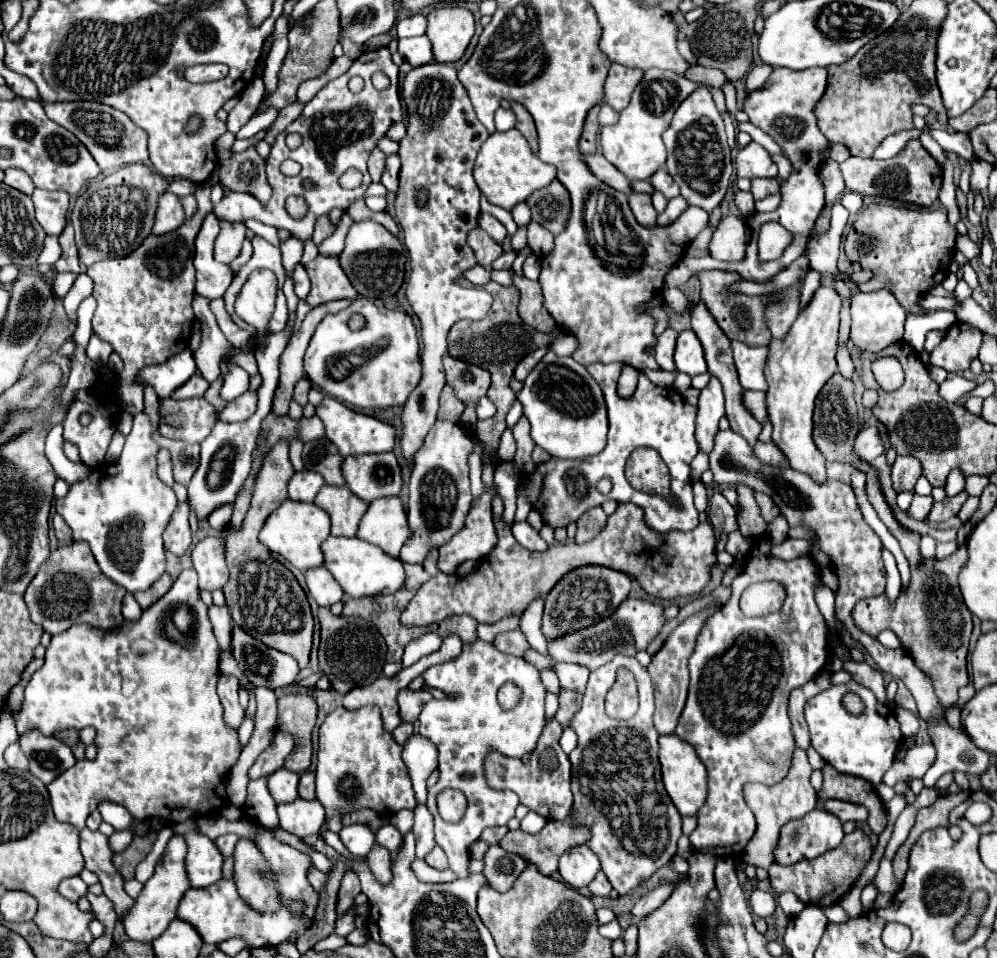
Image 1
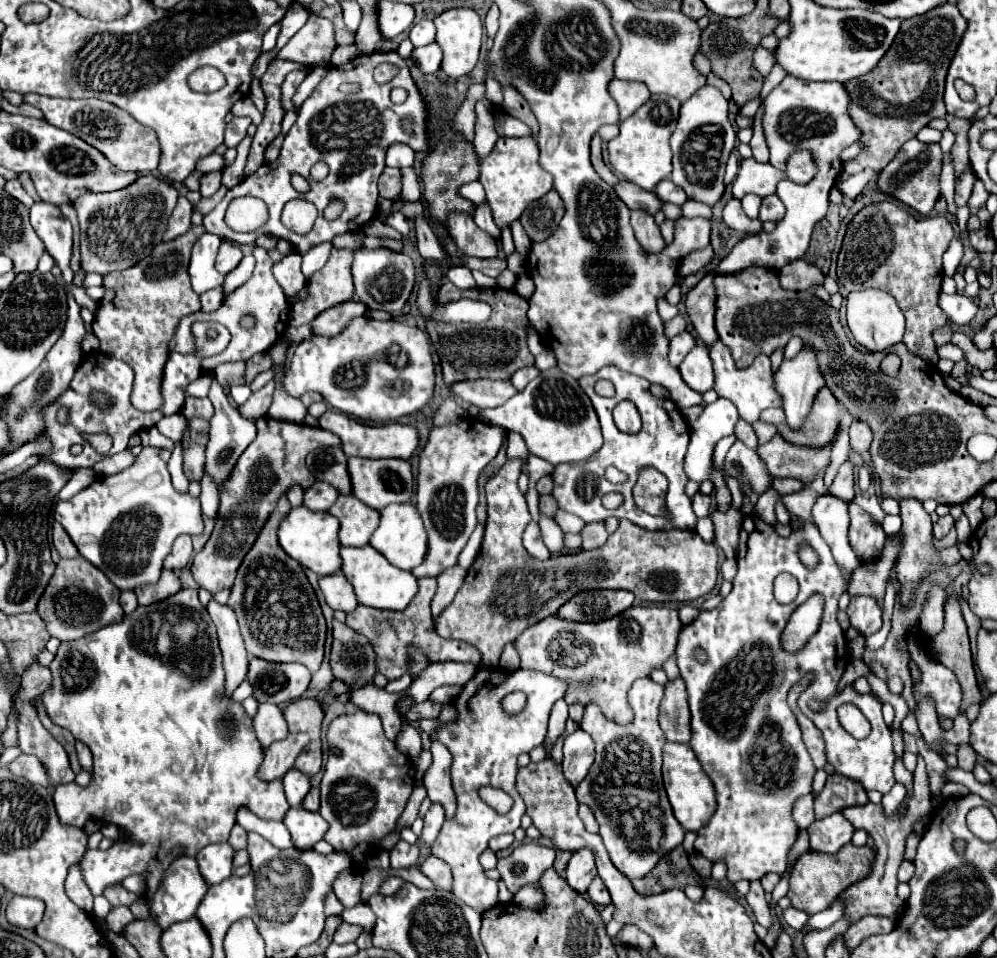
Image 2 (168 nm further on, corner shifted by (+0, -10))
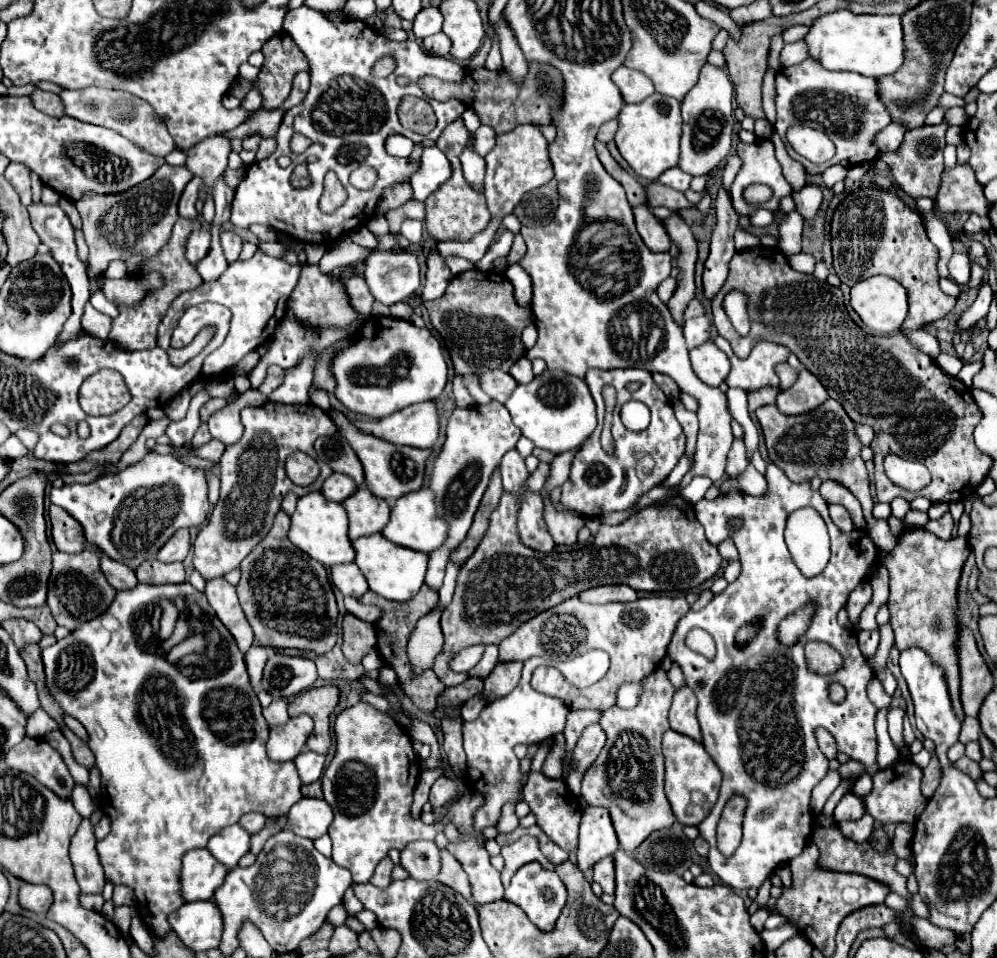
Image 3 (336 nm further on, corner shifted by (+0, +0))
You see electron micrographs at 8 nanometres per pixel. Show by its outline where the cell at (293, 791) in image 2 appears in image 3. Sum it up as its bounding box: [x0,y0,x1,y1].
[294,751,324,783]

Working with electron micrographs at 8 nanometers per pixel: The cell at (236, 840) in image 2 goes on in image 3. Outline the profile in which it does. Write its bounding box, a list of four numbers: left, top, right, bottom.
[238,813,266,835]

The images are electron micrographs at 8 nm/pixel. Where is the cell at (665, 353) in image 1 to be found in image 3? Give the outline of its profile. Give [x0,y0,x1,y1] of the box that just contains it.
[684,317,710,349]

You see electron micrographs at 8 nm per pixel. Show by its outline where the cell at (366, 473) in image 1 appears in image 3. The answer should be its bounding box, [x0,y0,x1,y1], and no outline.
[330,411,430,501]

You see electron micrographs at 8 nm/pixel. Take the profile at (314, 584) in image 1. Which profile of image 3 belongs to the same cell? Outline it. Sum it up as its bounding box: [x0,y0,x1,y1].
[332,563,368,599]

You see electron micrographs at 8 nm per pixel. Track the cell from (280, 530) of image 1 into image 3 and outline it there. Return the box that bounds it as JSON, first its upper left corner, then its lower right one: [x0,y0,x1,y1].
[288,491,354,567]

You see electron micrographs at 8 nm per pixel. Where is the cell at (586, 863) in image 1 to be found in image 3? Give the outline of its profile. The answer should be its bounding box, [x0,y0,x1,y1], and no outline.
[576,807,618,871]

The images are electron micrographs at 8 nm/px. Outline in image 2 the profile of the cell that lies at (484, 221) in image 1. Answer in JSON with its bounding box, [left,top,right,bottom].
[474,203,500,239]

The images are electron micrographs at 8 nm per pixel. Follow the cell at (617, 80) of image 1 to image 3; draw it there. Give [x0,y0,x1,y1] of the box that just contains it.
[612,67,654,103]

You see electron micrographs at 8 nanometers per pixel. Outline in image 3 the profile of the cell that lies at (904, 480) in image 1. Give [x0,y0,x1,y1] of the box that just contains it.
[884,527,970,719]

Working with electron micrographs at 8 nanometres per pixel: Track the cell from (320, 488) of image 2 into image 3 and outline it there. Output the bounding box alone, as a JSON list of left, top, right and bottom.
[322,473,358,503]

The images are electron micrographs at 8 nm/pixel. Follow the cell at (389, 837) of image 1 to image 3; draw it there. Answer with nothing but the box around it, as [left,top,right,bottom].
[400,841,440,881]

